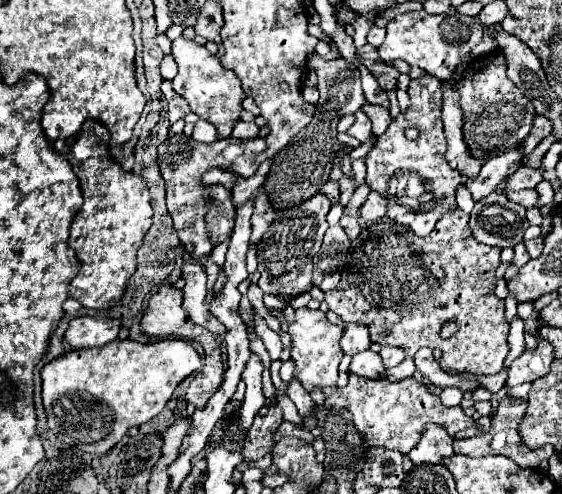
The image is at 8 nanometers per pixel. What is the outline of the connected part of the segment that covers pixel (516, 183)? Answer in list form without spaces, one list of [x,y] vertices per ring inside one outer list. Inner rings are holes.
[[[520,166],[508,178],[506,192],[510,192],[510,190],[522,190],[522,188],[536,188],[542,180],[544,180],[544,170],[542,168],[534,170],[534,168],[528,168],[528,166]]]

